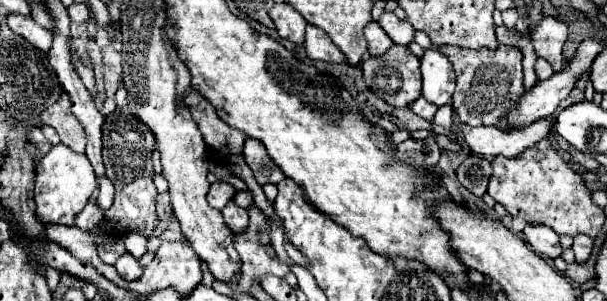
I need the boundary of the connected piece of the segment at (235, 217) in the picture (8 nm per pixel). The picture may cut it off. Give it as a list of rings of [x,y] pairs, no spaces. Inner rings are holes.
[[[235,197],[223,207],[223,217],[225,217],[225,223],[227,223],[227,227],[231,229],[231,231],[235,231],[235,233],[241,233],[241,231],[245,231],[247,229],[247,223],[249,223],[249,215],[247,215],[247,209],[243,209],[243,207],[239,207],[237,203],[235,203]]]

